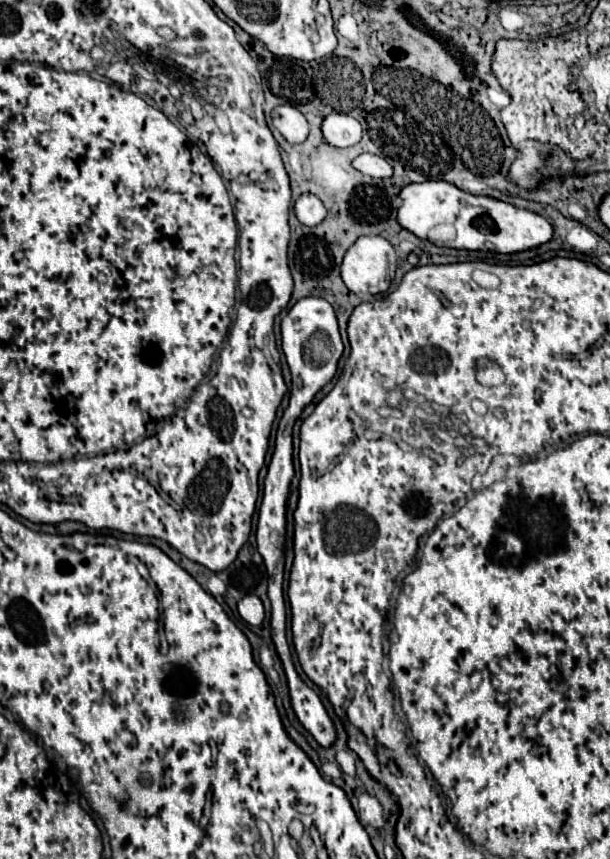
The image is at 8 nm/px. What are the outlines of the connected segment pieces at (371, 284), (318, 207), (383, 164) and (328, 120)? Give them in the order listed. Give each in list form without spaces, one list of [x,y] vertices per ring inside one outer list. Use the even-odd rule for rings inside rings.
[[[359,237],[347,249],[341,263],[341,277],[349,291],[377,295],[385,293],[395,275],[397,255],[383,237]]]
[[[303,193],[297,201],[295,201],[295,215],[303,225],[319,225],[323,221],[323,217],[327,215],[323,203],[319,201],[319,197],[311,195],[311,193]]]
[[[359,153],[359,157],[353,159],[353,167],[369,177],[389,177],[393,173],[391,165],[383,157],[371,153]]]
[[[329,113],[321,125],[323,141],[333,147],[351,147],[361,139],[361,125],[347,113]]]

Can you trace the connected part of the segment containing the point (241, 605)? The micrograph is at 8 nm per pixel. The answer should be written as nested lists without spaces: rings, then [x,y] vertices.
[[[245,595],[239,603],[237,603],[239,615],[249,623],[249,625],[261,625],[265,619],[265,609],[263,603],[257,595]]]

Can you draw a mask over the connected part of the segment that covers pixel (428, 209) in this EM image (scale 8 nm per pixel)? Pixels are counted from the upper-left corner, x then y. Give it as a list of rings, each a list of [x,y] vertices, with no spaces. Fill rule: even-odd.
[[[423,181],[405,185],[399,193],[401,207],[397,213],[397,221],[403,229],[411,231],[413,235],[427,239],[429,231],[437,225],[453,225],[457,235],[455,239],[447,241],[447,247],[453,249],[469,249],[469,251],[495,251],[495,253],[515,253],[537,247],[551,239],[553,227],[551,223],[527,209],[517,209],[511,203],[481,197],[467,191],[457,189],[453,183],[447,181]]]

